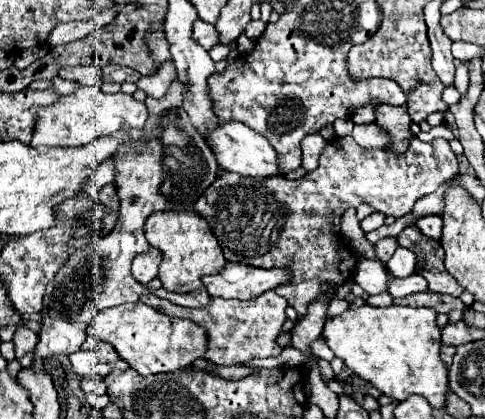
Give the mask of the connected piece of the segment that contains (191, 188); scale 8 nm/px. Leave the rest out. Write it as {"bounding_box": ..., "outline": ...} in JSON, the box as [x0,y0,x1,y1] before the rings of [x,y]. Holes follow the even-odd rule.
{"bounding_box":[32,81,218,373],"outline":[[[178,81],[170,85],[162,99],[148,97],[148,123],[144,129],[146,143],[138,145],[140,131],[130,131],[130,145],[120,147],[116,159],[116,185],[120,197],[120,219],[116,227],[104,237],[98,239],[72,255],[72,259],[56,273],[56,279],[48,285],[44,295],[44,327],[40,331],[40,343],[34,349],[32,371],[42,373],[44,361],[54,355],[70,355],[78,351],[86,341],[86,331],[98,311],[116,307],[120,303],[140,303],[142,295],[156,295],[168,299],[176,305],[200,309],[206,307],[212,297],[208,291],[198,291],[196,295],[170,293],[164,287],[150,289],[148,285],[138,283],[130,273],[130,263],[136,255],[148,253],[150,243],[144,235],[146,219],[156,211],[192,211],[196,199],[202,191],[218,177],[218,163],[200,135],[200,131],[190,123],[188,113],[182,107],[182,87]],[[136,147],[142,147],[142,153],[136,153]]]}

